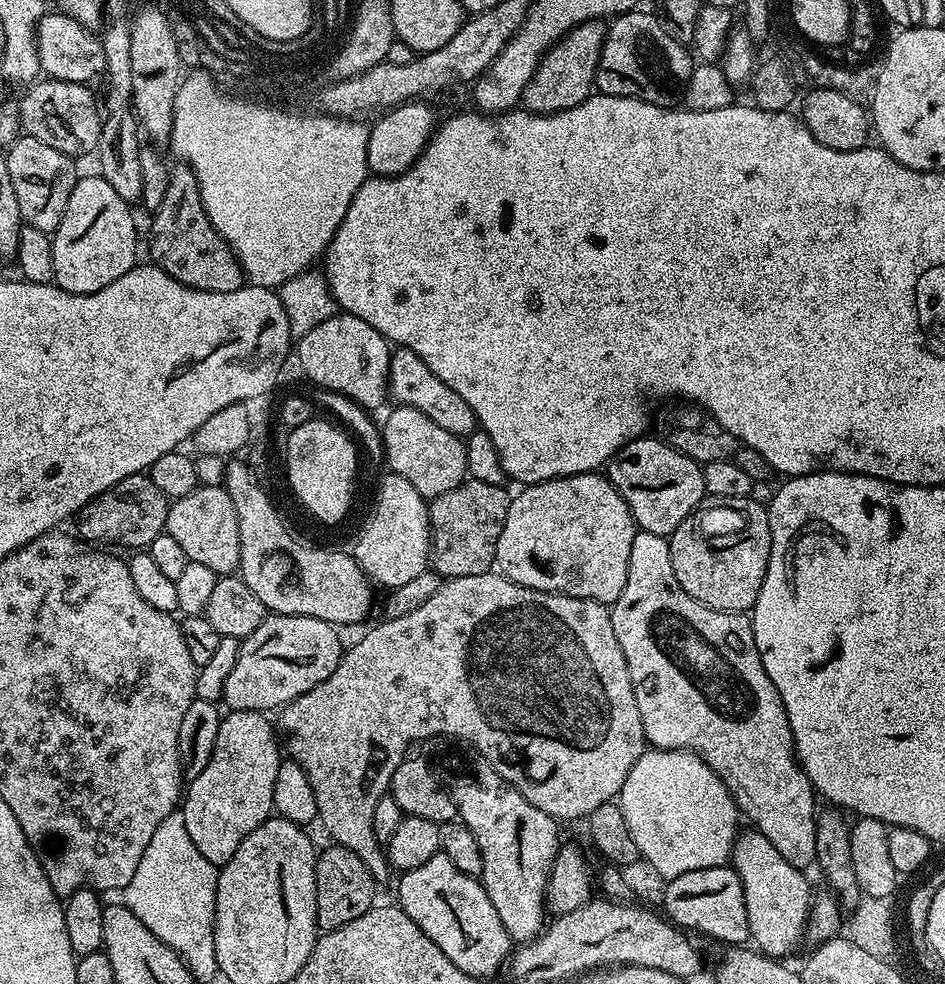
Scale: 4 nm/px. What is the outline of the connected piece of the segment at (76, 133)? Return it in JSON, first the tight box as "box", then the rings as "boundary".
{"box":[18,79,102,158],"boundary":[[[37,79],[18,100],[23,135],[38,138],[38,142],[46,142],[46,146],[54,146],[54,150],[62,150],[62,154],[73,158],[95,153],[100,141],[102,108],[90,89],[88,84],[78,82]]]}

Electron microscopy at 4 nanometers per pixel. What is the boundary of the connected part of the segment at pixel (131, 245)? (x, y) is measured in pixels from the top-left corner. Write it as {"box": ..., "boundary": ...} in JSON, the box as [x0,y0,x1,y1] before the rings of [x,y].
{"box":[51,175,136,296],"boundary":[[[81,175],[77,179],[74,190],[70,190],[70,202],[66,202],[66,214],[62,214],[62,222],[58,222],[56,231],[51,233],[56,287],[76,296],[89,296],[110,286],[110,282],[118,282],[126,270],[136,267],[136,220],[128,208],[131,208],[129,201],[123,200],[104,176]]]}

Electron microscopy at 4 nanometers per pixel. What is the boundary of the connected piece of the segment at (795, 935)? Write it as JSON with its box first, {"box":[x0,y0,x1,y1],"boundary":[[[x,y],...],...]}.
{"box":[730,830,814,957],"boundary":[[[744,830],[737,835],[730,866],[742,882],[751,943],[766,956],[788,957],[806,934],[808,914],[814,899],[811,882],[804,877],[801,869],[786,862],[786,858],[774,850],[771,842],[755,830]]]}

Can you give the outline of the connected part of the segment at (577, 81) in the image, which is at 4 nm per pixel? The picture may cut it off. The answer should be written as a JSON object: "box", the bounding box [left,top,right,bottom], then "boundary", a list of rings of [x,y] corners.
{"box":[520,20,606,116],"boundary":[[[588,20],[577,28],[571,28],[543,56],[532,80],[524,87],[520,104],[529,112],[549,116],[562,110],[570,110],[593,95],[598,70],[598,58],[602,54],[606,28],[600,20]]]}

